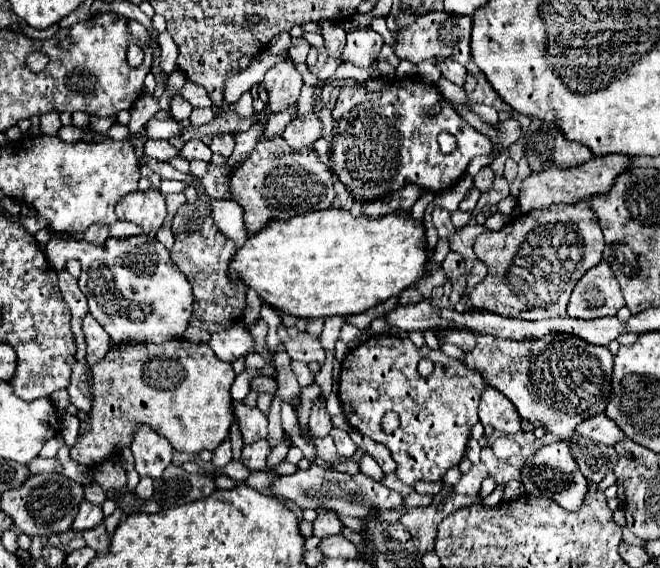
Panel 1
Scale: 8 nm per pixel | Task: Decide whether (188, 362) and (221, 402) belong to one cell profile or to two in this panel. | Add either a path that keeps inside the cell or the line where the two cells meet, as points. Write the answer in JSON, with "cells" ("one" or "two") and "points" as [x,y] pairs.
{"cells":"one","points":[[205,381]]}

